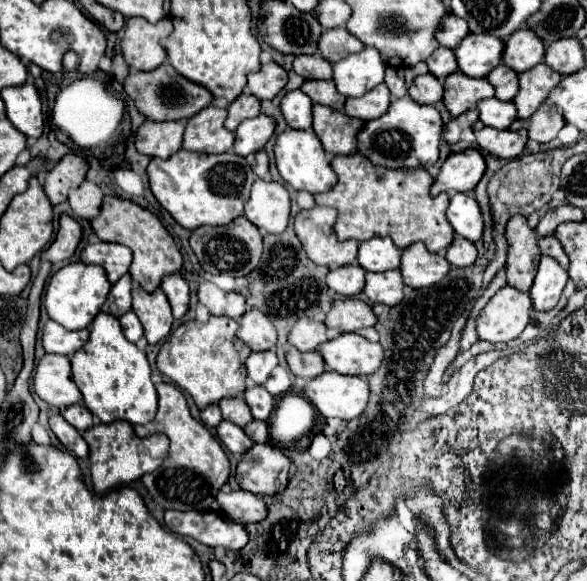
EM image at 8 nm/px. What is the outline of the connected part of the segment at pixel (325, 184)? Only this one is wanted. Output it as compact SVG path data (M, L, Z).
M285 130L277 136L275 142L275 162L281 178L289 182L295 190L305 190L309 194L321 194L335 186L337 174L333 174L331 162L327 160L327 154L319 142L319 138L313 134L313 130Z

